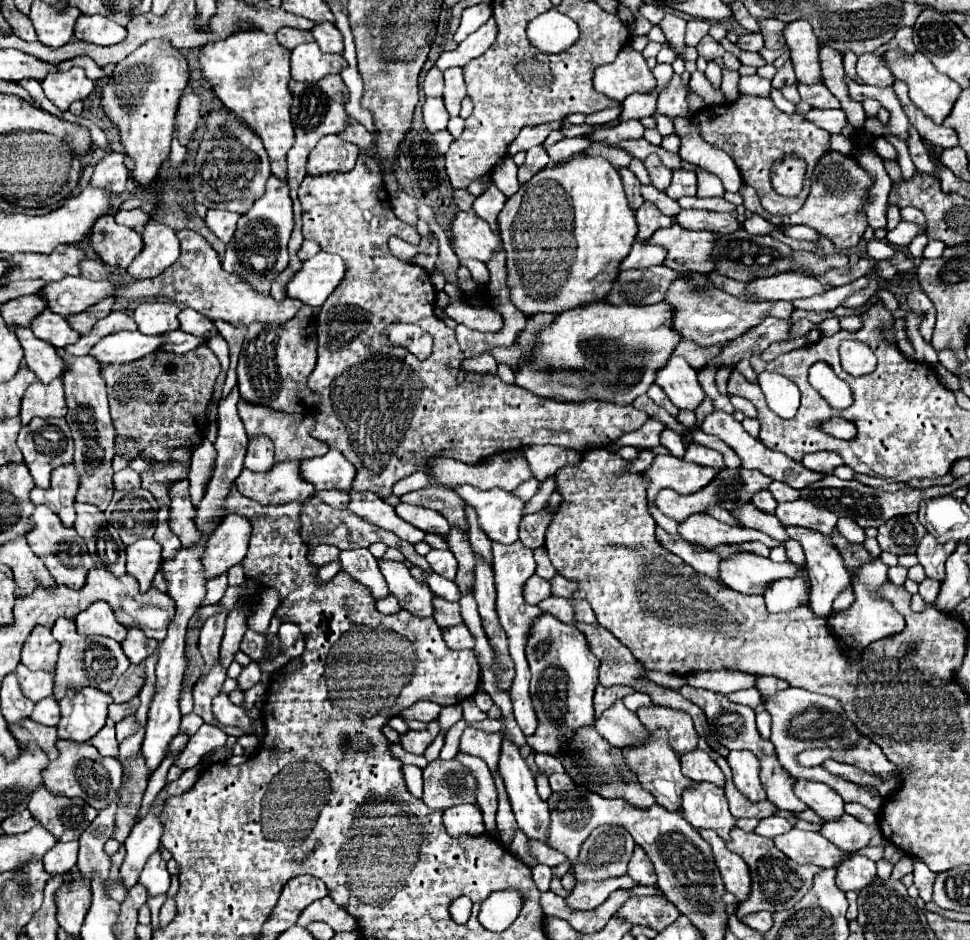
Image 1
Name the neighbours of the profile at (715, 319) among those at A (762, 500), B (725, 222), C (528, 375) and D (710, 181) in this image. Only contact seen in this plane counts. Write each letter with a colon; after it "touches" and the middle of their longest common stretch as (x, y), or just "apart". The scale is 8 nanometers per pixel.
A: apart
B: apart
C: touches (671, 319)
D: apart

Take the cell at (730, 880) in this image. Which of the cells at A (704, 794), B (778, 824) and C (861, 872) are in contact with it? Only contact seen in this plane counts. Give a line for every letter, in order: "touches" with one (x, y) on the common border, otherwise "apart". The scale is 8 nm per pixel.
A: touches (714, 831)
B: apart
C: apart

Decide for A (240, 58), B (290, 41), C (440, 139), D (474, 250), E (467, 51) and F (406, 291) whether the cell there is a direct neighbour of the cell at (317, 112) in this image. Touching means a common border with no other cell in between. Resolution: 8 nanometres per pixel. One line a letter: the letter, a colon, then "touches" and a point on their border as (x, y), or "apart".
A: touches (293, 128)
B: apart
C: apart
D: apart
E: apart
F: touches (301, 208)

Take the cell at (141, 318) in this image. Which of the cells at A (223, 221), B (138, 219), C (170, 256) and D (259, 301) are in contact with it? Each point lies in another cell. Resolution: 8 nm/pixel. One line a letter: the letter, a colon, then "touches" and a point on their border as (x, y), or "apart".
A: apart
B: apart
C: apart
D: touches (160, 299)

